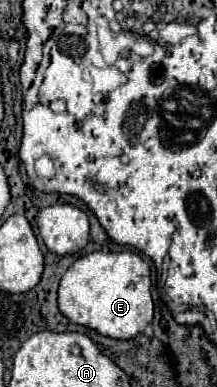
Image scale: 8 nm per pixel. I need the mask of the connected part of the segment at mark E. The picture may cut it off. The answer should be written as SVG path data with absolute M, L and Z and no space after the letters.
M133 251L87 253L61 277L59 309L69 321L89 327L105 337L133 339L153 321L151 269L147 261Z

